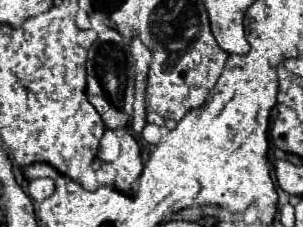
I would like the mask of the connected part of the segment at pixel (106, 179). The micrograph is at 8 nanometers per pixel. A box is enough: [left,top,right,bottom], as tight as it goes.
[96,163,114,185]

